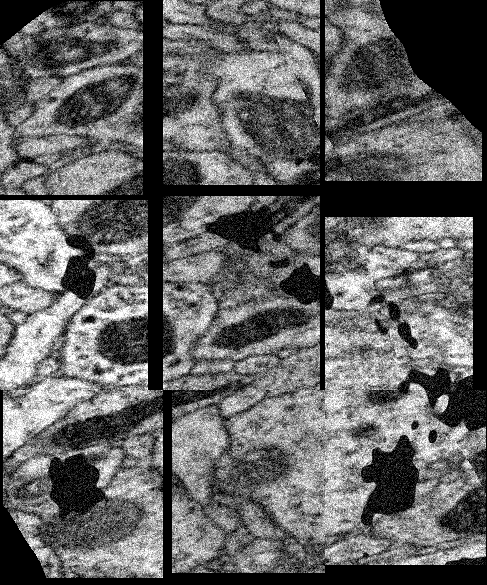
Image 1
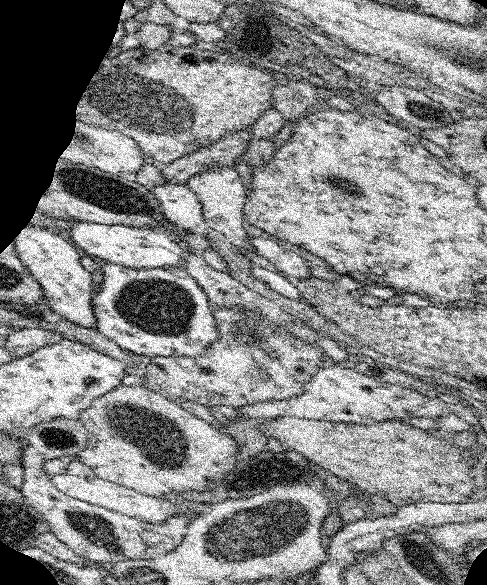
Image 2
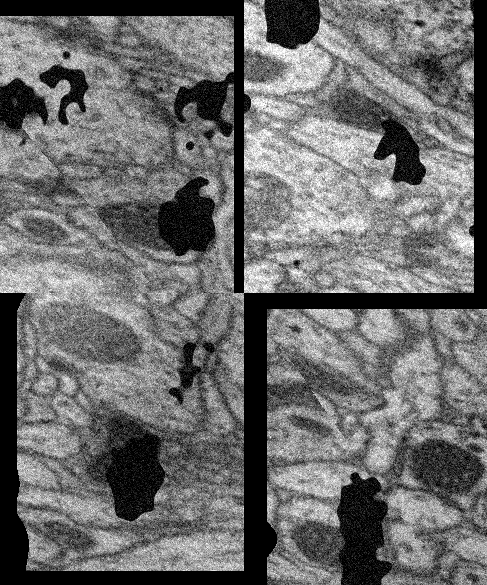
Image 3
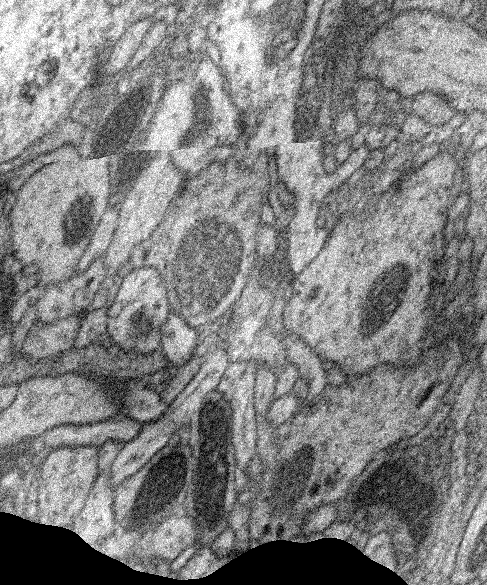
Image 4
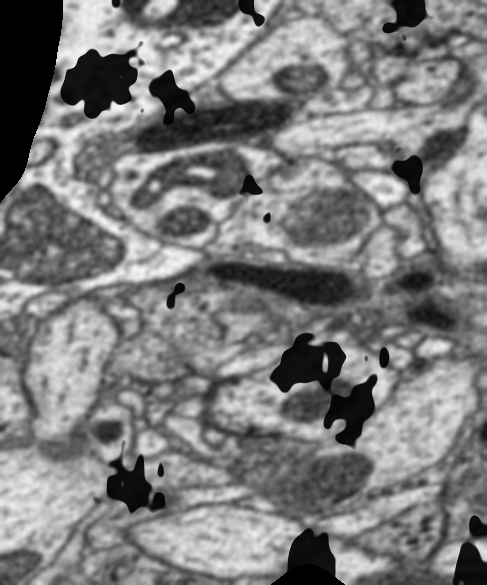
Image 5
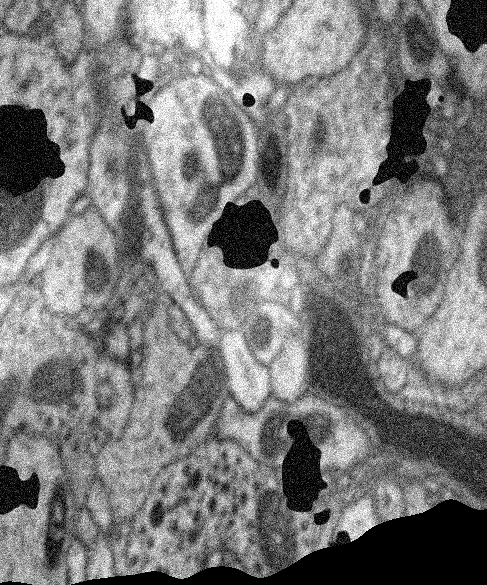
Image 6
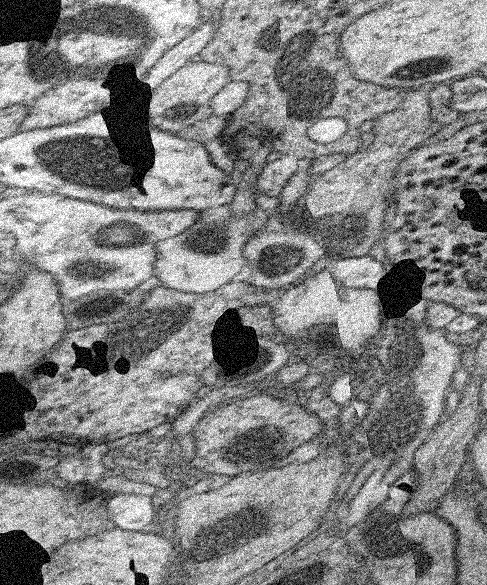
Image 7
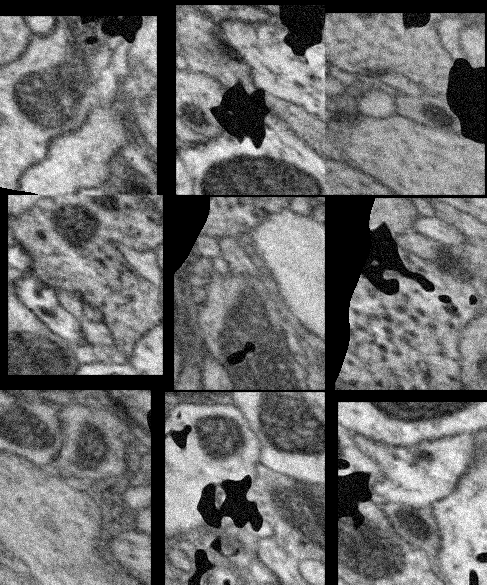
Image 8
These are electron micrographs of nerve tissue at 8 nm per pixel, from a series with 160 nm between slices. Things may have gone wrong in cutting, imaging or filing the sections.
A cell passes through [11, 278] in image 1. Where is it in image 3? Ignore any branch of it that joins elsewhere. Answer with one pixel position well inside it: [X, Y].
[333, 313]

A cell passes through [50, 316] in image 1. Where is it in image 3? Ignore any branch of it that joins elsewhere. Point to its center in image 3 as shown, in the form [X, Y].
[324, 480]

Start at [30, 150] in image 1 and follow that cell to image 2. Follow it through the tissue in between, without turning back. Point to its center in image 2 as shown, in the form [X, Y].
[102, 492]

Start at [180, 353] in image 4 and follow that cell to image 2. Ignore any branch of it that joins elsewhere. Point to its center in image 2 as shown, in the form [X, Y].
[157, 246]

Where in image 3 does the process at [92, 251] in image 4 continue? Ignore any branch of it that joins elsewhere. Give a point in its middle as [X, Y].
[283, 111]

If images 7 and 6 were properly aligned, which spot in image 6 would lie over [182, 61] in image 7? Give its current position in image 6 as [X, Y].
[36, 269]

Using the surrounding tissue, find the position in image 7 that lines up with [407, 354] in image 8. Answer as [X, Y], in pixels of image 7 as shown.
[446, 234]

